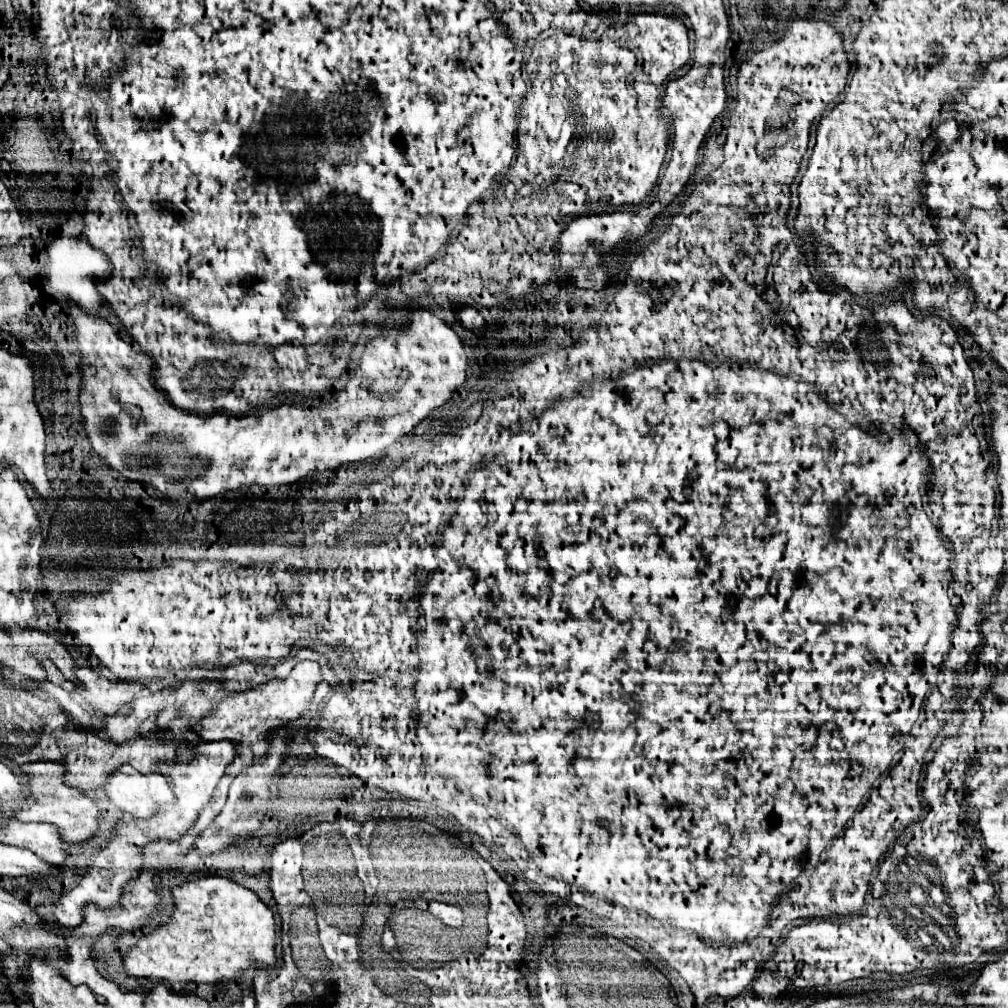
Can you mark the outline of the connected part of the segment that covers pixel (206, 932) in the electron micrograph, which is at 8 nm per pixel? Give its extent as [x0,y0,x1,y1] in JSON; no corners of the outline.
[125,876,277,992]

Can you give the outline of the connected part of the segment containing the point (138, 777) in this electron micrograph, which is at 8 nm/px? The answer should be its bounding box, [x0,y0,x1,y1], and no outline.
[105,766,177,820]

